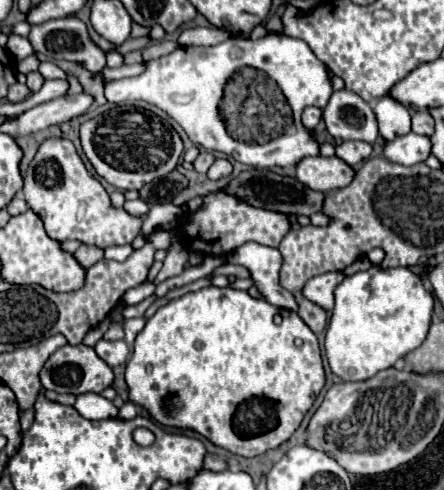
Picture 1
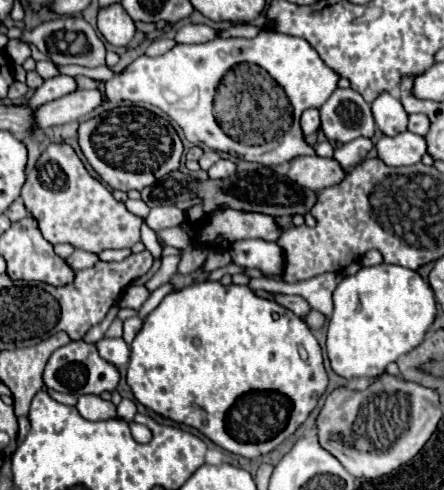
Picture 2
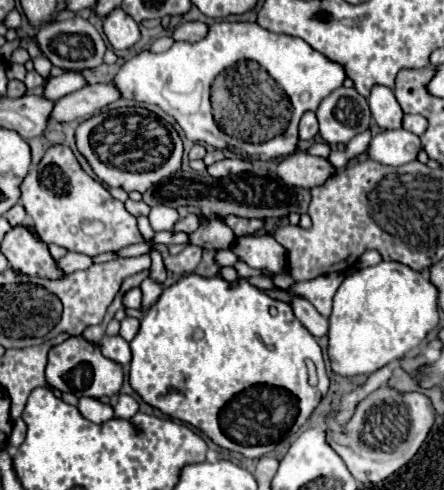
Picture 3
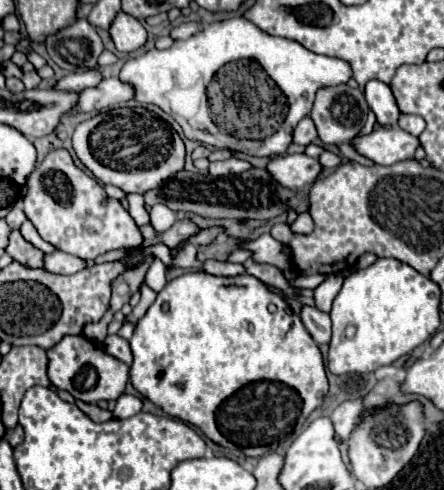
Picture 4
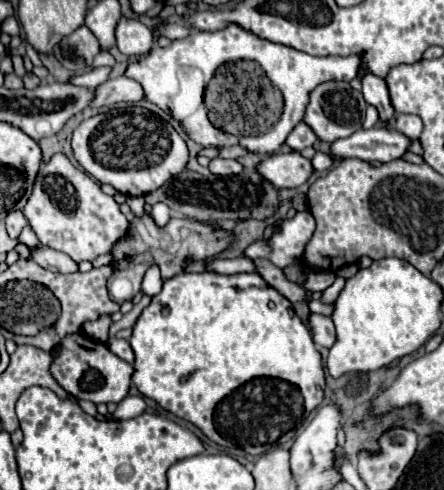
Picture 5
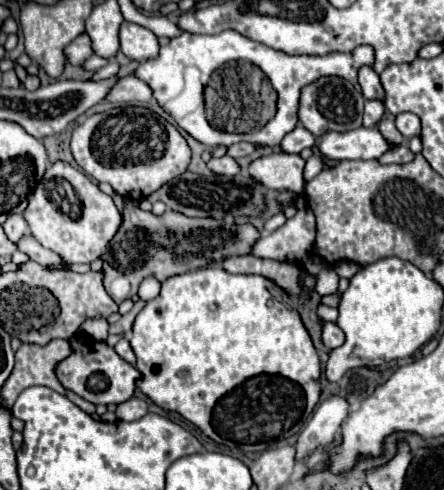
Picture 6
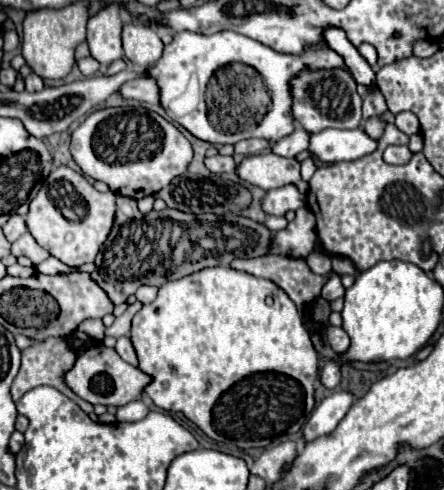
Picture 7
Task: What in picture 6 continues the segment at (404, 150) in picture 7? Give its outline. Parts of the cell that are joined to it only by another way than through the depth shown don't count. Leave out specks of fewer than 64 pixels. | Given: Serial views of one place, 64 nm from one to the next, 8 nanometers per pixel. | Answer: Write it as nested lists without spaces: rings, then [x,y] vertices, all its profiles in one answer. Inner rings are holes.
[[[406,144],[402,146],[392,146],[388,148],[382,156],[380,156],[380,162],[382,164],[406,164],[414,158],[414,154],[410,152],[410,148]]]

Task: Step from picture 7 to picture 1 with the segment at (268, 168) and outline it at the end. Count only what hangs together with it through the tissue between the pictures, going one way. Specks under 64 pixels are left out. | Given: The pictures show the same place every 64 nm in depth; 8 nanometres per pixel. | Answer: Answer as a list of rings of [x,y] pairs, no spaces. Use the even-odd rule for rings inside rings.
[[[336,156],[302,158],[296,164],[296,180],[300,180],[304,186],[318,190],[318,192],[344,188],[352,182],[352,176],[354,176],[354,170]]]

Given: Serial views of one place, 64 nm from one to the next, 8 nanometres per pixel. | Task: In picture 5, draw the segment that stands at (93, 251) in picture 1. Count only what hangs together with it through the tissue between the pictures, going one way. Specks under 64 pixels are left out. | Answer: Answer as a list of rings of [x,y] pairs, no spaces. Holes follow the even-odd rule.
[[[40,246],[30,248],[30,258],[34,262],[38,262],[42,268],[48,268],[52,272],[68,274],[68,272],[78,270],[76,262],[70,256],[64,256],[64,252],[56,252],[56,250],[50,250],[50,248],[40,248]]]

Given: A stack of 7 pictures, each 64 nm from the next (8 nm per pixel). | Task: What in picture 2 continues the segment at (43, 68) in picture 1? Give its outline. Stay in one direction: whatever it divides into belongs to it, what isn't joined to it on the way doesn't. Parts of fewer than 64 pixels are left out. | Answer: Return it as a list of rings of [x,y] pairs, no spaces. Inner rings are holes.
[[[44,60],[44,62],[36,62],[36,72],[42,76],[42,78],[54,78],[58,74],[56,66],[50,62],[50,60]]]

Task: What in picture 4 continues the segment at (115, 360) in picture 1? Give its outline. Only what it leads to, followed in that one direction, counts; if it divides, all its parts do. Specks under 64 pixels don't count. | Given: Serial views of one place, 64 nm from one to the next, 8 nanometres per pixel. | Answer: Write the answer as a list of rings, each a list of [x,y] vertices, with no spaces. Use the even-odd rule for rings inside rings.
[[[106,336],[104,340],[104,348],[110,356],[116,356],[118,360],[122,360],[124,364],[132,364],[132,352],[130,352],[130,344],[128,340],[120,338],[120,336]]]

